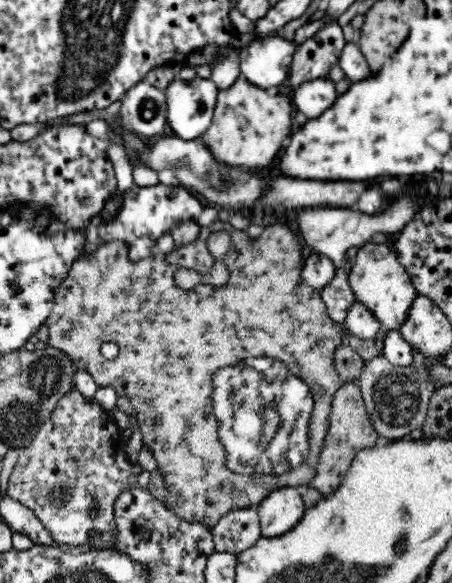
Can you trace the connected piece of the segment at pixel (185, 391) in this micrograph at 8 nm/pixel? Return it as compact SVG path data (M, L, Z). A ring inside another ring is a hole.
M216 221L209 227L202 227L196 240L186 245L174 247L171 253L165 254L157 251L149 257L142 257L137 262L131 262L129 260L129 246L127 246L127 242L123 242L123 240L113 240L112 242L101 244L95 251L74 261L68 271L67 277L64 277L63 281L53 291L54 300L52 301L51 313L46 319L46 325L49 330L49 345L67 354L71 361L74 362L74 366L81 370L81 372L91 373L97 386L111 386L117 391L117 396L125 396L129 399L133 409L137 412L137 422L141 428L141 432L143 431L142 445L145 445L151 453L173 453L173 451L177 451L177 446L175 449L171 449L173 443L169 441L169 437L173 437L171 433L175 431L175 429L171 429L171 427L173 427L173 421L177 421L173 413L185 413L185 433L183 433L182 439L185 441L185 445L187 445L187 449L189 449L191 455L199 457L199 459L197 459L197 465L199 465L199 467L193 467L193 473L191 473L191 467L187 467L187 469L167 469L167 467L163 467L163 465L165 465L165 459L167 459L167 465L169 465L169 461L173 461L175 457L152 455L155 457L153 460L158 463L159 473L161 473L163 479L165 479L165 483L187 481L187 479L193 475L193 485L165 485L165 489L169 494L167 495L167 501L165 501L167 505L170 505L168 510L185 521L191 523L205 523L212 528L229 512L247 508L255 509L265 497L271 496L271 493L274 493L276 490L287 488L288 486L293 488L309 486L313 475L315 475L323 441L325 441L330 427L329 417L332 413L332 401L335 393L339 391L339 387L344 383L342 378L338 375L337 370L335 370L335 351L339 349L339 346L343 345L346 330L344 324L337 323L329 317L326 303L321 297L321 292L318 289L312 288L302 278L302 269L306 259L303 257L303 253L301 237L298 235L298 232L290 228L287 223L267 226L258 238L251 238L247 230L234 228L229 222L223 223ZM217 230L227 230L231 232L231 247L229 247L229 251L224 255L224 263L230 273L229 280L222 287L213 287L210 284L199 283L192 289L179 288L173 278L175 277L175 271L177 271L177 269L181 269L181 267L185 267L185 269L195 269L197 273L205 275L205 273L209 273L211 267L215 265L217 259L213 257L209 253L209 249L207 249L207 238L209 237L209 233ZM103 343L116 343L118 345L119 354L112 361L106 360L101 354L101 345L103 345ZM261 355L281 359L281 361L291 369L292 376L303 379L307 385L309 385L310 396L313 397L314 411L312 412L313 416L309 421L307 429L309 433L309 435L307 435L309 436L309 453L307 453L307 459L305 459L299 467L291 469L288 474L284 475L275 475L274 473L265 475L264 473L258 472L253 473L253 475L243 475L242 473L233 473L230 469L227 469L224 464L225 451L223 451L223 447L221 447L221 443L219 443L219 437L217 437L217 427L219 427L219 425L217 425L217 419L215 419L213 413L211 413L211 401L209 401L209 397L211 397L211 391L213 391L213 387L211 387L211 375L213 375L213 371L219 369L219 367L225 367L225 365L233 365L233 363L237 363L239 359L245 359L245 357L261 357Z

